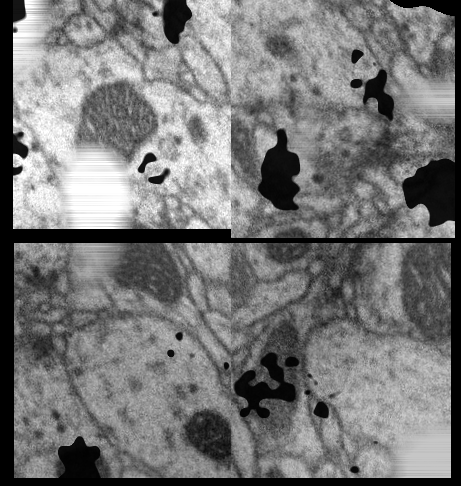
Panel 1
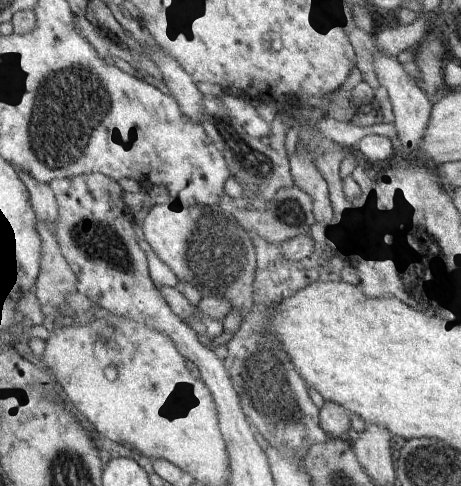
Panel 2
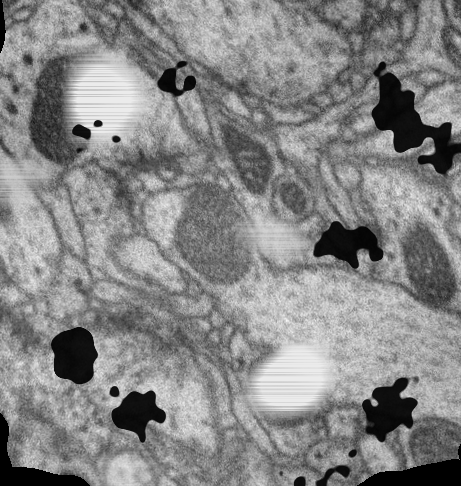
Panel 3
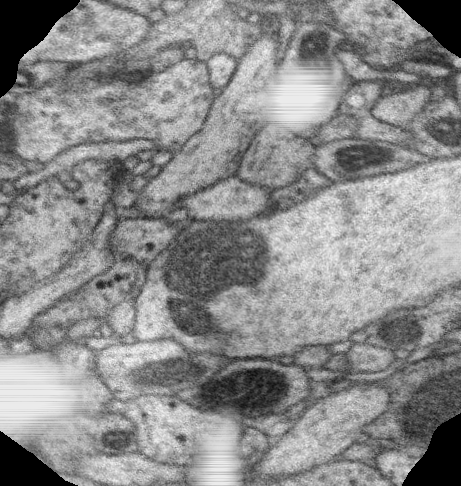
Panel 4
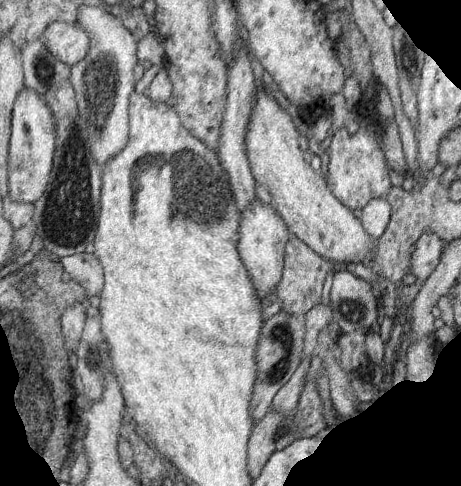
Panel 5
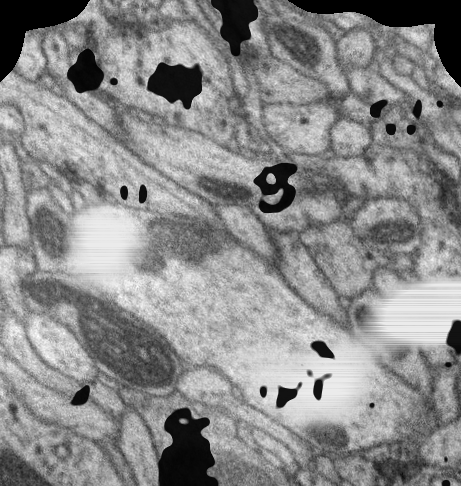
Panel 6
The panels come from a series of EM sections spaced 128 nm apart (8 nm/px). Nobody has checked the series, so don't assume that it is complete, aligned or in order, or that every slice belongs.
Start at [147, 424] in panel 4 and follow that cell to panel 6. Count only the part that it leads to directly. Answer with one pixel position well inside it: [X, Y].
[56, 344]

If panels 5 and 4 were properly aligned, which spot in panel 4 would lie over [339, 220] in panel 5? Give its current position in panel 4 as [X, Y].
[226, 116]

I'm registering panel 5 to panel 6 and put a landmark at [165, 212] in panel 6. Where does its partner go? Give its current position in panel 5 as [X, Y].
[195, 144]

